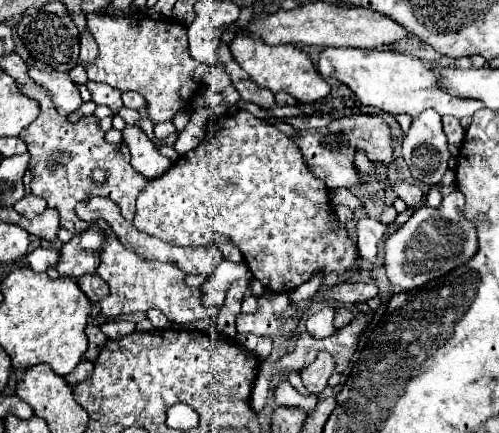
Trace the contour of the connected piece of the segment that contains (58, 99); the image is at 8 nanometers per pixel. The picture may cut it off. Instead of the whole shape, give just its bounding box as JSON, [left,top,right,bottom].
[28,68,82,116]

